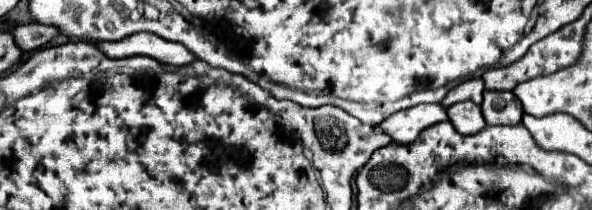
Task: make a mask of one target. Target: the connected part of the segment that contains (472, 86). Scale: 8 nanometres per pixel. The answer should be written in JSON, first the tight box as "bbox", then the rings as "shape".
{"bbox":[442,79,484,107],"shape":[[[470,79],[470,81],[464,81],[460,85],[456,85],[442,101],[444,107],[450,107],[454,103],[460,103],[460,101],[474,101],[476,105],[482,103],[482,93],[484,93],[484,81],[482,79]]]}

